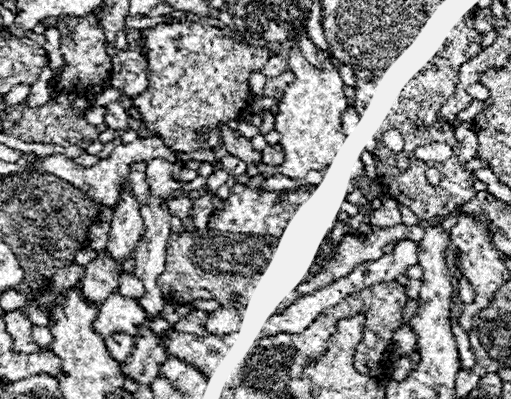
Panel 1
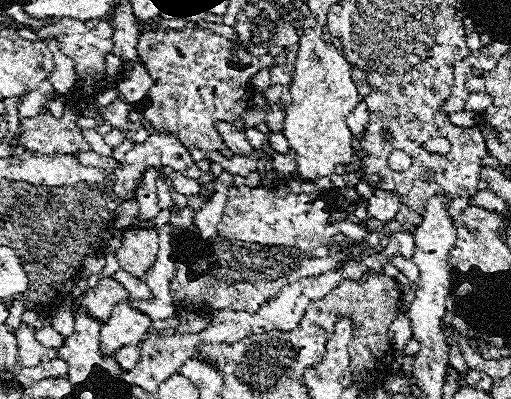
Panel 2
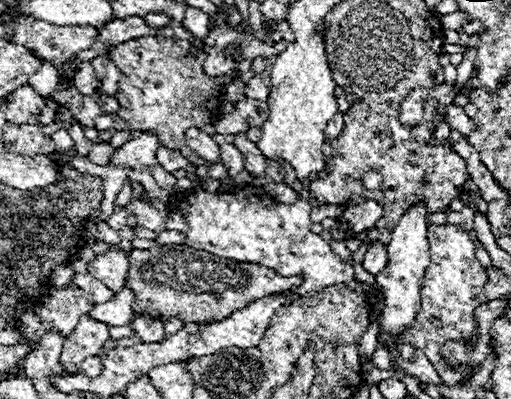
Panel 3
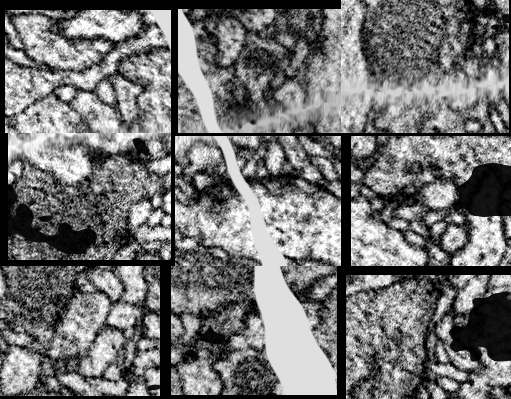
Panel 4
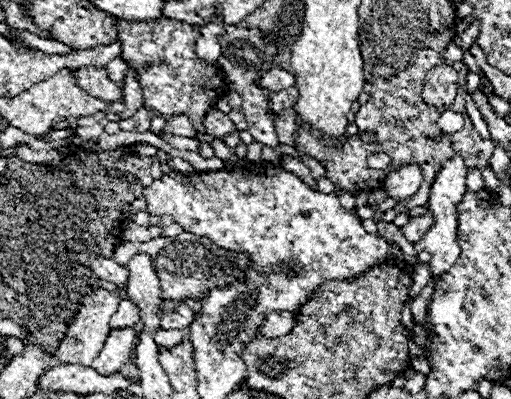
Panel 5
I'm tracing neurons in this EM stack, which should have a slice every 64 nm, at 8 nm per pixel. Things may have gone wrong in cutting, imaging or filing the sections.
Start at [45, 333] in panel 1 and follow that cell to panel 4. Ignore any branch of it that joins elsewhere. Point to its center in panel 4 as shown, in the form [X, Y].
[12, 338]

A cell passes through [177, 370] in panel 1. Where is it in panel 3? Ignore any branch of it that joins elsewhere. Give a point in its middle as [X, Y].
[174, 382]

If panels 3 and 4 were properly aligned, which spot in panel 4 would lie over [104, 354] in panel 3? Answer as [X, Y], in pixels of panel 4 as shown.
[124, 355]

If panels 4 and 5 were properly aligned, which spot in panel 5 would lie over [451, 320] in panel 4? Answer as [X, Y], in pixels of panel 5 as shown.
[425, 306]

